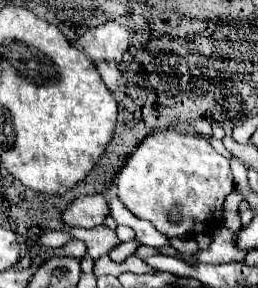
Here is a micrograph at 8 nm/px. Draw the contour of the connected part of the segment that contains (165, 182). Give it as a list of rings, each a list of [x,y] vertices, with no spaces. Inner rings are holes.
[[[172,129],[148,135],[128,157],[118,173],[116,195],[140,219],[148,219],[166,237],[202,233],[222,217],[222,203],[234,191],[228,159],[198,135],[180,135]],[[180,207],[180,223],[172,223],[172,211]]]

